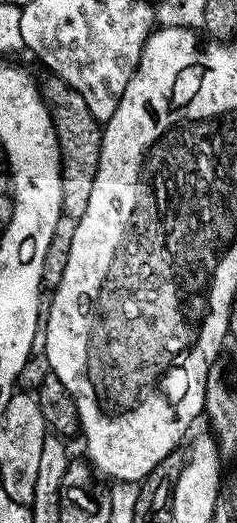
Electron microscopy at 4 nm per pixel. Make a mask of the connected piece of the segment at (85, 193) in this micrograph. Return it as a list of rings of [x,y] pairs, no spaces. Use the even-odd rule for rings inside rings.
[[[46,75],[46,78],[41,78],[40,88],[46,104],[50,106],[50,118],[54,121],[58,146],[62,152],[62,211],[65,216],[80,218],[84,211],[88,211],[92,183],[96,183],[103,126],[94,118],[92,111],[88,111],[88,103],[84,103],[80,91],[68,87],[64,79]]]

